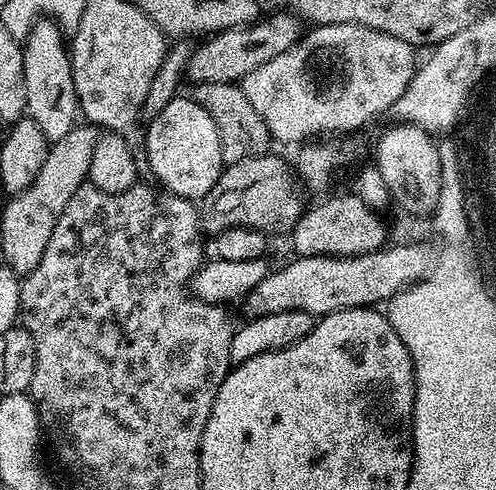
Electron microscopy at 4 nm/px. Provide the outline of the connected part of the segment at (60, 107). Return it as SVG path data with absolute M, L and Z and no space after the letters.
M40 17L23 39L23 49L23 76L27 88L25 109L28 117L33 118L39 128L43 128L43 136L47 136L50 143L55 143L79 122L73 59L66 35L53 19Z

